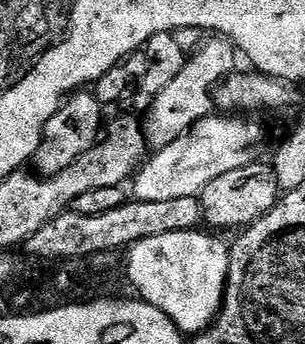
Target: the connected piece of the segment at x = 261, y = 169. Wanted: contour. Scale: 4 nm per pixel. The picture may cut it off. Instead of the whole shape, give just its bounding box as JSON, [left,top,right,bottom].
[200,164,282,231]

